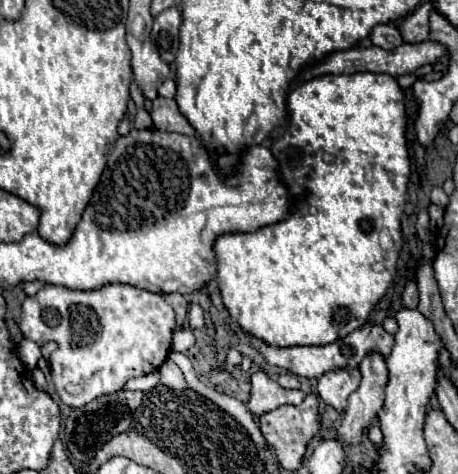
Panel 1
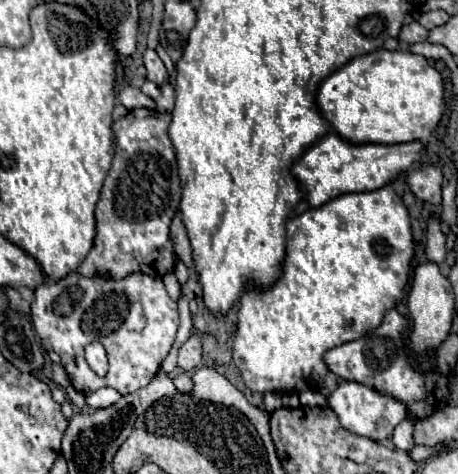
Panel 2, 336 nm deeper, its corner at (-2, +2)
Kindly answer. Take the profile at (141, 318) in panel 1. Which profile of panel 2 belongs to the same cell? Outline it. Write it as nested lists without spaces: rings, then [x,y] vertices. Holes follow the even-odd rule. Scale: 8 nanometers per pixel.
[[[69,273],[59,281],[37,287],[31,315],[43,349],[59,353],[73,387],[81,393],[113,387],[121,395],[129,395],[147,387],[157,375],[161,361],[167,357],[179,327],[177,303],[167,295],[159,277],[145,273],[131,273],[119,281],[105,275],[83,277],[79,273]],[[93,341],[99,341],[107,351],[109,369],[105,377],[97,377],[85,361],[83,349]]]

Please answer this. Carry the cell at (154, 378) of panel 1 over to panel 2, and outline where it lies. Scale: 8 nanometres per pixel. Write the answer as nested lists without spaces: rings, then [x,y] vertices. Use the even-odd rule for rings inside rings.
[[[105,387],[105,389],[99,389],[95,393],[89,393],[85,395],[85,403],[91,407],[91,409],[103,409],[103,407],[109,407],[113,403],[117,403],[121,399],[121,395],[111,389],[111,387]]]

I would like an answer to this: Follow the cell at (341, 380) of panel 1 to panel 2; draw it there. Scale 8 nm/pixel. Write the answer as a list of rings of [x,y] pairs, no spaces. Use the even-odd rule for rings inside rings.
[[[341,381],[339,387],[329,395],[329,407],[339,415],[341,425],[361,437],[373,439],[373,441],[385,441],[391,439],[393,429],[407,417],[405,405],[389,395],[383,395],[371,387],[365,387],[355,381]]]

